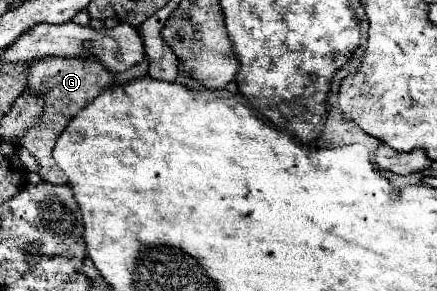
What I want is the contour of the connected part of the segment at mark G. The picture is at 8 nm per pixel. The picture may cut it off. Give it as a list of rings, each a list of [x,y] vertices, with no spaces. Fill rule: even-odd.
[[[50,57],[50,59],[40,59],[30,63],[30,67],[26,69],[28,79],[26,79],[26,93],[38,93],[44,101],[44,111],[42,117],[38,119],[38,123],[34,127],[30,127],[30,131],[26,131],[24,139],[20,141],[22,147],[26,147],[36,161],[40,163],[38,175],[52,185],[66,185],[68,179],[64,175],[62,169],[56,169],[54,157],[52,157],[52,149],[54,143],[58,139],[58,135],[64,131],[64,127],[68,125],[68,121],[80,111],[84,109],[88,103],[92,103],[102,91],[110,89],[116,85],[114,75],[94,57],[86,57],[86,59],[58,59],[58,57]]]

